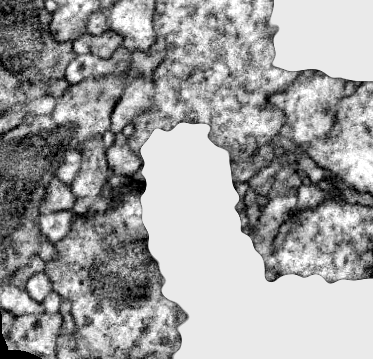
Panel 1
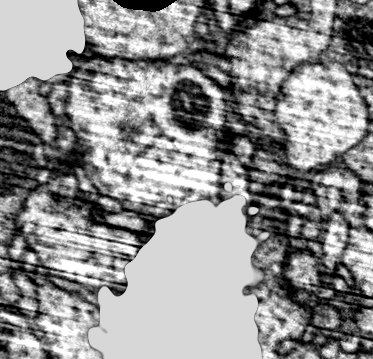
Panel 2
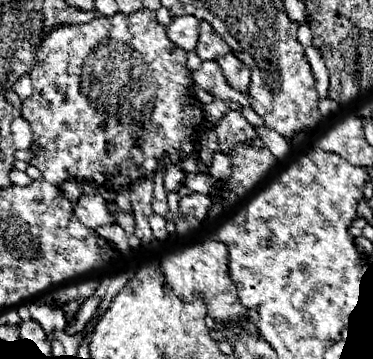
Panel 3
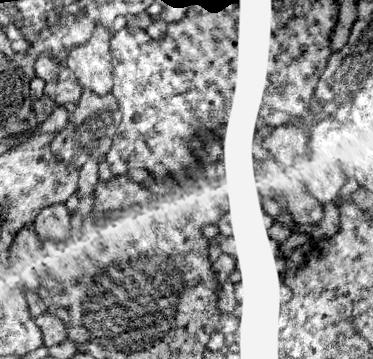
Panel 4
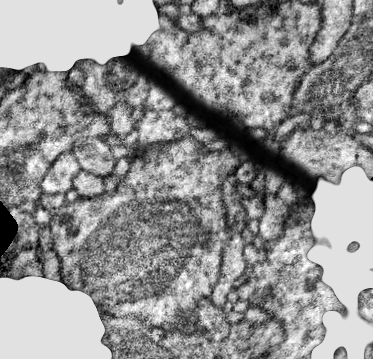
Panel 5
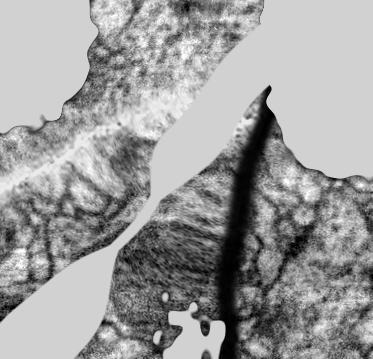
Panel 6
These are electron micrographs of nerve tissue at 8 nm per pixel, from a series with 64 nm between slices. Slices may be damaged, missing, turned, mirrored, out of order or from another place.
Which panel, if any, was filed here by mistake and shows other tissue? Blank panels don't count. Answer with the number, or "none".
2

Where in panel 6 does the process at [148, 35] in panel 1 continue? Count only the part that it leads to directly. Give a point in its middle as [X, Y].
[106, 16]

